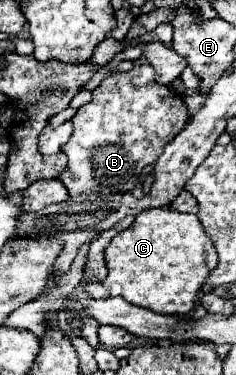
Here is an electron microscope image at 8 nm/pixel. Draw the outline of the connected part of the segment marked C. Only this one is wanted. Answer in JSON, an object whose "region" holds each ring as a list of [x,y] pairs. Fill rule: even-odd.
{"region":[[[164,206],[144,210],[130,228],[118,232],[104,250],[104,262],[108,268],[104,288],[110,296],[122,296],[130,304],[158,314],[186,316],[196,304],[206,274],[218,264],[218,254],[196,214],[182,214]]]}

